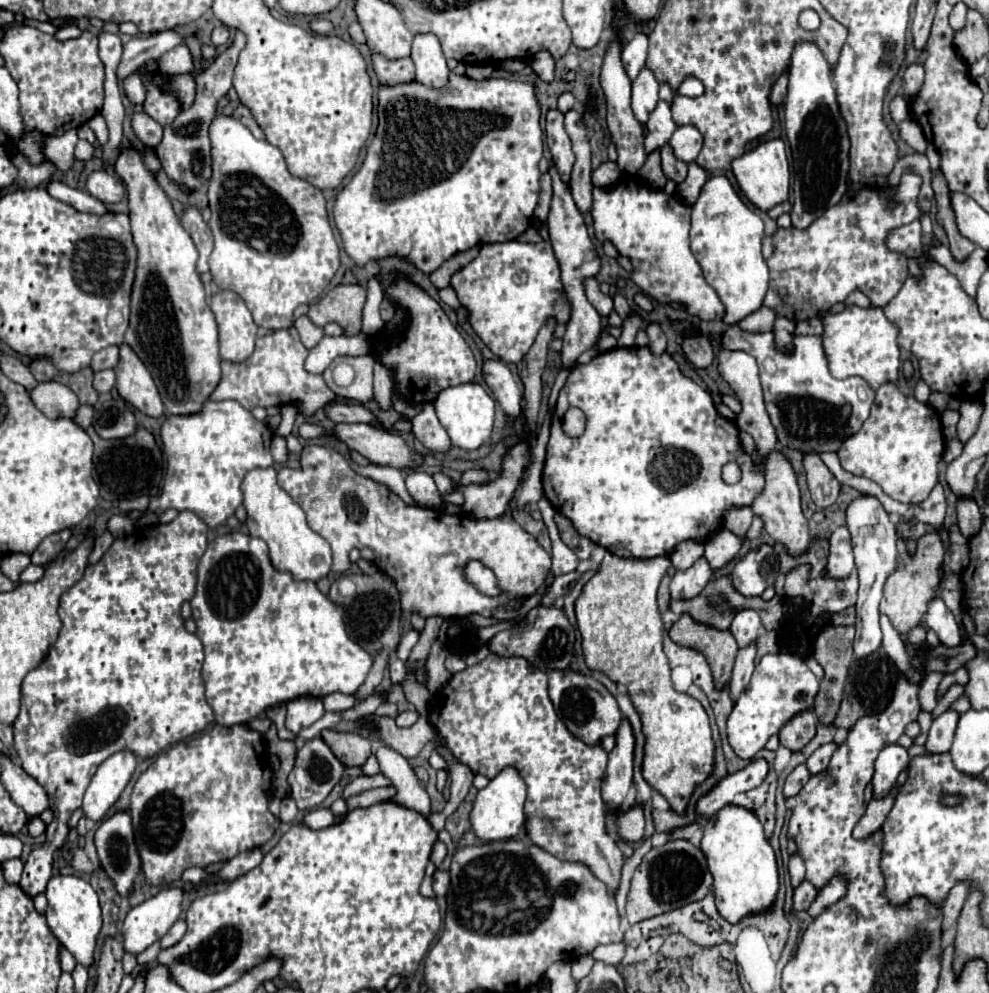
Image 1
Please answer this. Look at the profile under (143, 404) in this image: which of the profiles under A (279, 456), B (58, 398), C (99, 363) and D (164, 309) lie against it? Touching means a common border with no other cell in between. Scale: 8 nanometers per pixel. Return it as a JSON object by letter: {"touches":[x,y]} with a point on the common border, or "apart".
{"A":"apart","B":"apart","C":{"touches":[118,356]},"D":{"touches":[149,373]}}

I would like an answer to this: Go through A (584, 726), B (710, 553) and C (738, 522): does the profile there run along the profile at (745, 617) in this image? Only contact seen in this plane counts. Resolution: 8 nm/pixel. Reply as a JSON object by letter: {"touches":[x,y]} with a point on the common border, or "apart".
{"A":"apart","B":"apart","C":"apart"}

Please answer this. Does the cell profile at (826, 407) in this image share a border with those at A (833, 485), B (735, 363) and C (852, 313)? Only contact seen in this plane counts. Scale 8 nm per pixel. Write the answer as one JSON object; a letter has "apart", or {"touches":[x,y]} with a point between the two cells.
{"A":{"touches":[813,451]},"B":{"touches":[761,387]},"C":{"touches":[844,377]}}

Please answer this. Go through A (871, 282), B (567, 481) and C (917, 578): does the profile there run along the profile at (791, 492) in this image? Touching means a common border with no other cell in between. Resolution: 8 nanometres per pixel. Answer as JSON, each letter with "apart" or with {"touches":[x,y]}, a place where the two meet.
{"A":"apart","B":{"touches":[763,486]},"C":"apart"}

